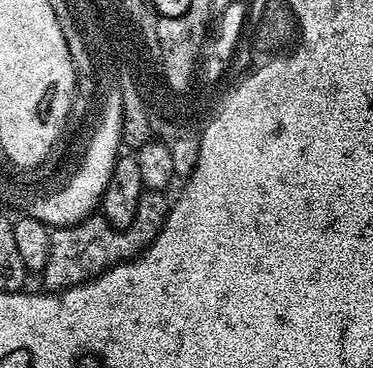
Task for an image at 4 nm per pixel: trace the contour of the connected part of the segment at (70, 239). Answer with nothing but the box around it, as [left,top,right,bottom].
[42,190,170,292]

